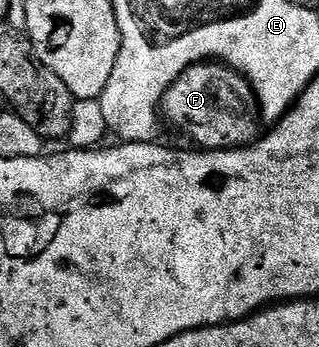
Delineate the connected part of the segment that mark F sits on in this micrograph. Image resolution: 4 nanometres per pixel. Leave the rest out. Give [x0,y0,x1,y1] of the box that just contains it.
[162,62,262,150]

